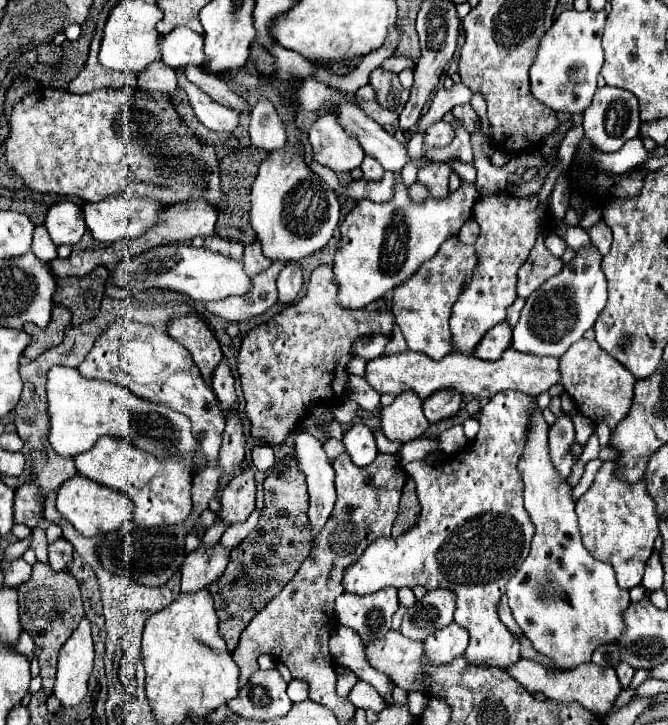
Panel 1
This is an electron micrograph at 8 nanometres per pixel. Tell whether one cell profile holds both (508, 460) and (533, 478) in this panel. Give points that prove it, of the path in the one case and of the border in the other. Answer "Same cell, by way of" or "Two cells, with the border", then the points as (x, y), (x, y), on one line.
Two cells, with the border (531, 518), (528, 516), (528, 511), (524, 506), (524, 483), (519, 469), (519, 463), (526, 447), (527, 431), (530, 427)

